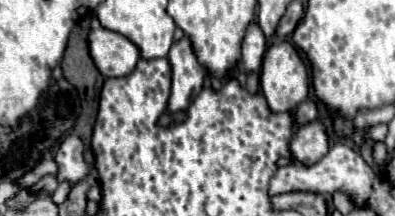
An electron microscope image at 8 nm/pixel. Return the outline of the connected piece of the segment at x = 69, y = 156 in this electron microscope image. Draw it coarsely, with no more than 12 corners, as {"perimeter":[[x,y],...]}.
{"perimeter":[[79,136],[63,138],[55,162],[57,182],[71,186],[89,176]]}

